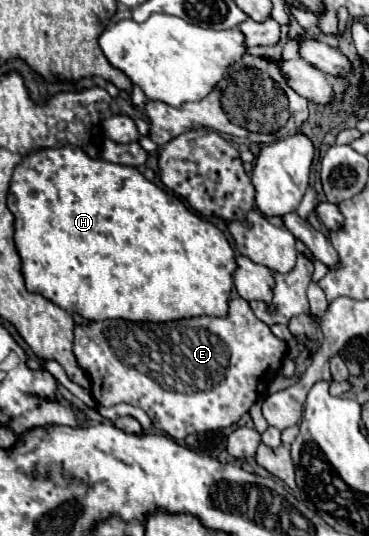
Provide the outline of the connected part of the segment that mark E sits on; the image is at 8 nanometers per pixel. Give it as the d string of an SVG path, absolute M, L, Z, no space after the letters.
M242 297L230 299L226 317L194 317L172 323L106 319L98 323L78 323L74 353L78 363L90 375L90 393L102 407L128 403L140 407L150 417L154 429L182 441L190 433L224 429L240 421L280 371L286 343L276 339Z

